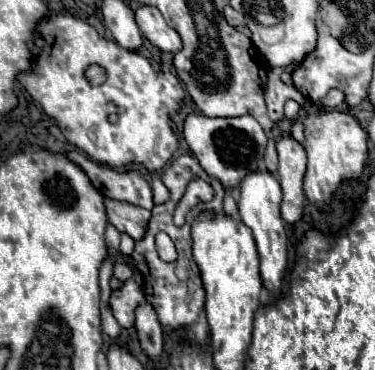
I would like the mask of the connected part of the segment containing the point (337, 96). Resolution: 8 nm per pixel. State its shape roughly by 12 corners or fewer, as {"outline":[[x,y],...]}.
{"outline":[[339,88],[329,90],[329,94],[317,106],[333,110],[343,104],[345,94]]}

